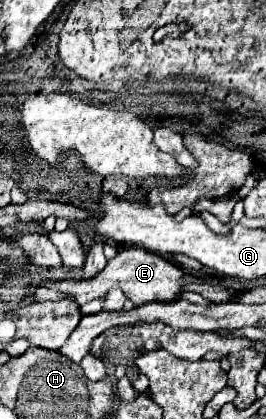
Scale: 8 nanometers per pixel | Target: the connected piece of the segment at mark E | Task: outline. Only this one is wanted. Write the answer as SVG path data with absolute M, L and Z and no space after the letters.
M124 247L92 279L80 279L80 281L76 281L76 279L64 279L64 281L44 279L42 287L48 287L52 291L60 291L64 295L70 295L78 305L90 303L90 301L94 301L98 297L104 297L110 289L120 287L124 291L124 295L136 307L140 307L140 305L150 303L150 301L172 301L172 299L176 299L180 295L180 291L182 291L182 283L190 283L190 281L196 281L196 277L184 273L180 267L166 261L164 257L160 257L156 253L150 253L150 251L142 249L142 247Z

